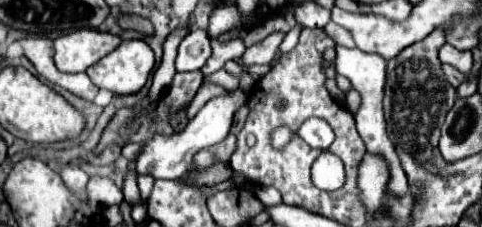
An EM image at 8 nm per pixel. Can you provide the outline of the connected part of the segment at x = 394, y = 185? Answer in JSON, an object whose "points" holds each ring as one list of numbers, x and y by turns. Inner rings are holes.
{"points":[[399,162,399,168,391,168,391,180,389,180,389,184,387,184,387,192,391,192,391,194,405,194,407,192,407,188,409,188,409,184,407,184,407,174,403,172,403,166,401,166,401,162]]}

